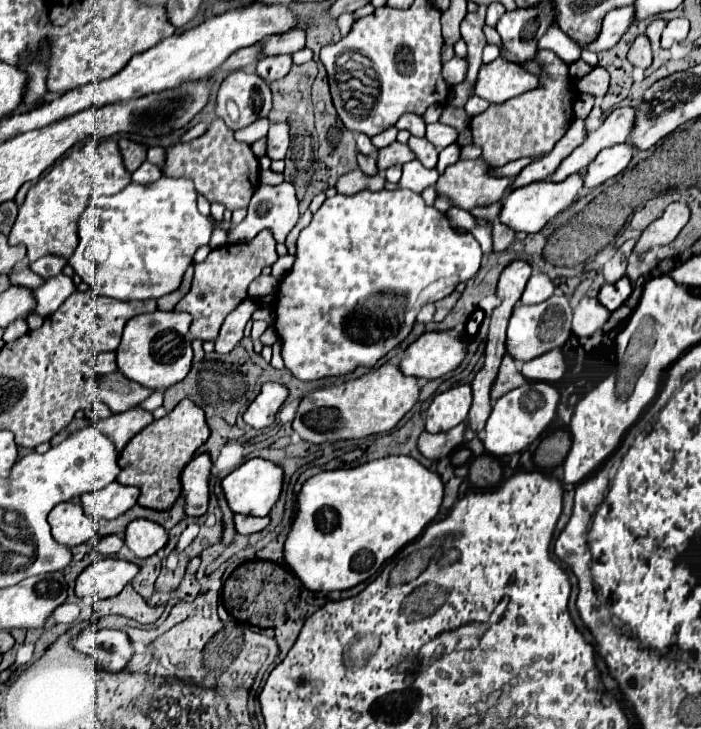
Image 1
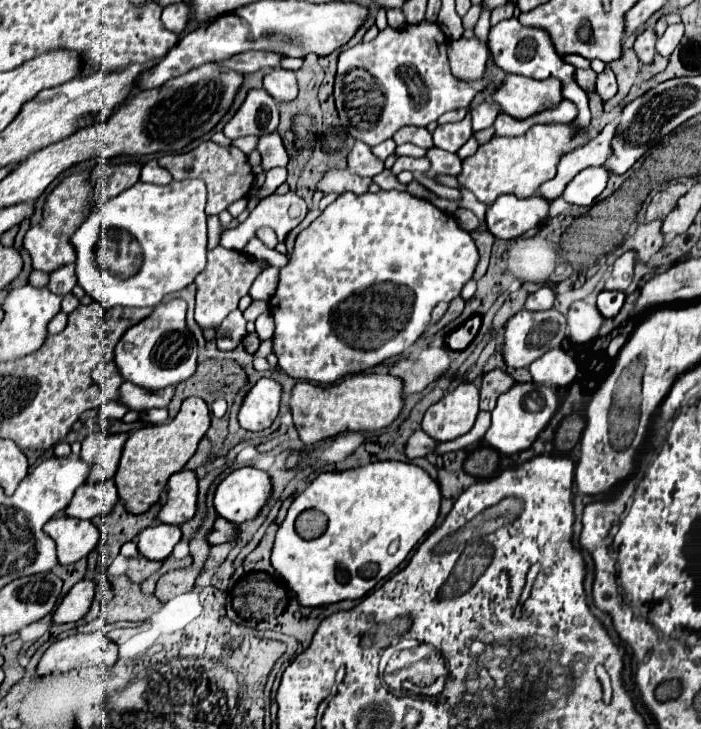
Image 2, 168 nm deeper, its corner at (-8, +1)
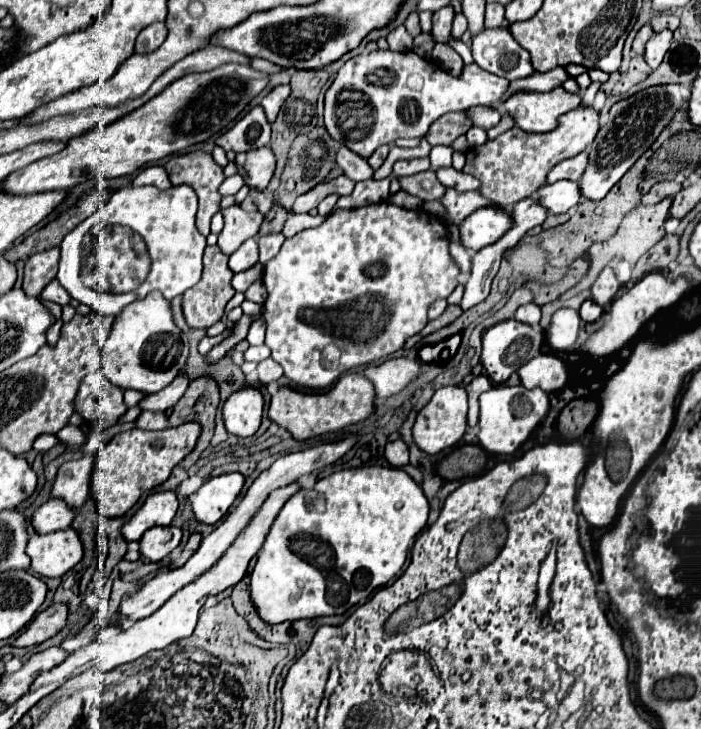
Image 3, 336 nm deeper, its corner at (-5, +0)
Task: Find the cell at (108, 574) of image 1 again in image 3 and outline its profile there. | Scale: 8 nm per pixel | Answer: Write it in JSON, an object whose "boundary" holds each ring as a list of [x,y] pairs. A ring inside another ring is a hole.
{"boundary":[[[51,605],[45,611],[37,613],[33,621],[11,641],[13,647],[33,647],[53,637],[67,623],[67,605]]]}

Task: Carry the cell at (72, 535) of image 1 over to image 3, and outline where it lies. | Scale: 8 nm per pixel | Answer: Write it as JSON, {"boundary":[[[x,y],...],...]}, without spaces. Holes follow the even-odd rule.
{"boundary":[[[73,529],[49,535],[31,533],[25,551],[31,559],[31,569],[43,577],[63,577],[83,557],[83,545]]]}

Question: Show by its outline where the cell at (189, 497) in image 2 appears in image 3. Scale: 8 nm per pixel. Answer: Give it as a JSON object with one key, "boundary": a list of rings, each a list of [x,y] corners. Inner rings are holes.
{"boundary":[[[173,491],[165,493],[151,493],[145,503],[133,513],[133,517],[121,527],[121,535],[127,543],[139,541],[143,533],[155,525],[167,527],[171,525],[175,513],[177,513],[177,497]]]}

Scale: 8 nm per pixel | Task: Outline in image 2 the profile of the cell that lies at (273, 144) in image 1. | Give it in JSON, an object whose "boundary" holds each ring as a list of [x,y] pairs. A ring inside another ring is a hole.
{"boundary":[[[272,132],[268,136],[260,136],[256,148],[262,154],[262,166],[264,166],[264,170],[288,164],[288,152],[286,152],[284,142],[282,142],[282,138],[280,138],[278,132]]]}

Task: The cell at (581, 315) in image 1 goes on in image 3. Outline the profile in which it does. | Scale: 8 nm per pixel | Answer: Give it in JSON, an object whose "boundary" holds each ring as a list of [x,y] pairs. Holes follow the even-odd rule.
{"boundary":[[[559,309],[551,317],[551,327],[545,335],[547,345],[557,351],[571,349],[581,329],[581,319],[575,309]]]}

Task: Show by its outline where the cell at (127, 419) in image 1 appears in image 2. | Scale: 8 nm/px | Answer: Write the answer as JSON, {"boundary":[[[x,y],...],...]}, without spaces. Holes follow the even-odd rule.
{"boundary":[[[112,434],[112,436],[96,436],[94,444],[92,438],[86,438],[82,442],[82,452],[80,458],[94,464],[94,470],[88,478],[88,482],[100,482],[100,480],[110,480],[116,474],[124,442],[128,440],[128,434]]]}

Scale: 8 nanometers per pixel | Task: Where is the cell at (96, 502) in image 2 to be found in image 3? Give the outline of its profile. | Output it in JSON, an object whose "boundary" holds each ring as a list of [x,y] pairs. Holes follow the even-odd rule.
{"boundary":[[[61,499],[55,501],[47,501],[43,503],[31,517],[31,525],[35,529],[35,533],[53,533],[53,531],[61,531],[71,527],[71,521],[75,517],[75,511],[69,509]]]}

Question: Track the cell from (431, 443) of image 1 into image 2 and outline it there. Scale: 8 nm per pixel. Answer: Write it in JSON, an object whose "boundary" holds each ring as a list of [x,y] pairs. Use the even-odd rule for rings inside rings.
{"boundary":[[[418,430],[410,436],[408,444],[406,444],[406,456],[408,458],[418,458],[418,456],[428,456],[430,452],[434,452],[434,448],[438,446],[436,440],[432,440],[424,430]]]}

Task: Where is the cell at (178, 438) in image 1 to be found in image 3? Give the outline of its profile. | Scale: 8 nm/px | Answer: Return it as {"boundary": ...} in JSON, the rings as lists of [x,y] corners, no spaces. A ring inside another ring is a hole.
{"boundary":[[[187,423],[179,427],[167,427],[163,431],[131,429],[113,435],[113,439],[99,451],[91,475],[91,491],[97,497],[95,501],[99,513],[103,517],[121,517],[143,495],[165,483],[173,467],[193,451],[199,433],[201,427],[197,423]]]}

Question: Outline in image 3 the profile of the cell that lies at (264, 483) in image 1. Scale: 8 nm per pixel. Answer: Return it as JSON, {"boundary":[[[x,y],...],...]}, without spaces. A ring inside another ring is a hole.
{"boundary":[[[227,473],[205,481],[197,493],[189,497],[195,521],[215,525],[223,519],[227,509],[237,499],[245,477],[241,473]]]}

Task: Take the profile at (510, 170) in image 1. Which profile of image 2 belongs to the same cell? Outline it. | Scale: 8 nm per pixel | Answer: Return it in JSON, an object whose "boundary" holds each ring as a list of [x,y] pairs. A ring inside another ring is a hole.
{"boundary":[[[508,18],[496,26],[492,26],[490,30],[490,50],[494,54],[496,64],[510,74],[522,74],[522,76],[530,76],[530,78],[548,78],[554,76],[564,84],[564,98],[572,100],[578,106],[578,116],[572,122],[572,128],[576,132],[580,132],[582,128],[590,126],[590,108],[588,108],[588,96],[586,92],[576,84],[576,68],[566,64],[556,50],[552,48],[552,38],[548,36],[548,32],[544,32],[544,28],[524,28],[518,24],[518,18]]]}

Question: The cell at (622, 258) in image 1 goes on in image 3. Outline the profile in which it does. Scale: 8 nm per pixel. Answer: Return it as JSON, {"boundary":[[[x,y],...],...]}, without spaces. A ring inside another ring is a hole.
{"boundary":[[[605,267],[591,287],[591,301],[595,301],[599,307],[607,307],[617,291],[619,291],[619,281],[615,279],[613,271]]]}

